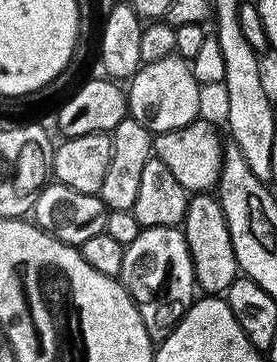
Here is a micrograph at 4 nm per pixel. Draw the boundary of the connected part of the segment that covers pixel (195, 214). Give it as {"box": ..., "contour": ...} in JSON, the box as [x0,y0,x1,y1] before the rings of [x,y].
{"box":[183,192,239,294],"contour":[[[199,192],[189,197],[183,225],[187,250],[191,254],[193,279],[196,287],[205,294],[224,294],[239,278],[235,246],[231,246],[231,230],[227,230],[227,218],[216,195]]]}

